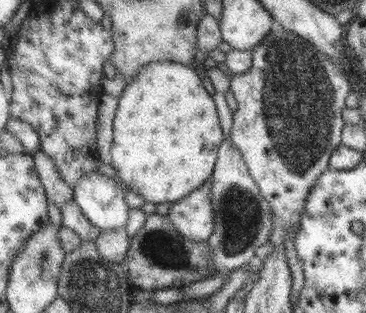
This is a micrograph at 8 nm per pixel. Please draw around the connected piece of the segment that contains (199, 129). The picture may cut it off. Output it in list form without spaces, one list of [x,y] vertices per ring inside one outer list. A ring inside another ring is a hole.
[[[164,61],[162,63],[152,63],[148,68],[145,68],[126,86],[126,90],[122,93],[122,106],[120,106],[115,120],[115,140],[112,154],[114,157],[113,167],[118,170],[122,182],[124,182],[131,190],[138,193],[145,202],[153,202],[154,204],[164,204],[164,202],[174,203],[177,200],[184,199],[193,190],[202,186],[207,180],[213,178],[213,170],[218,156],[219,148],[225,138],[220,126],[220,119],[215,107],[213,96],[208,93],[208,90],[202,84],[198,72],[184,64]]]

